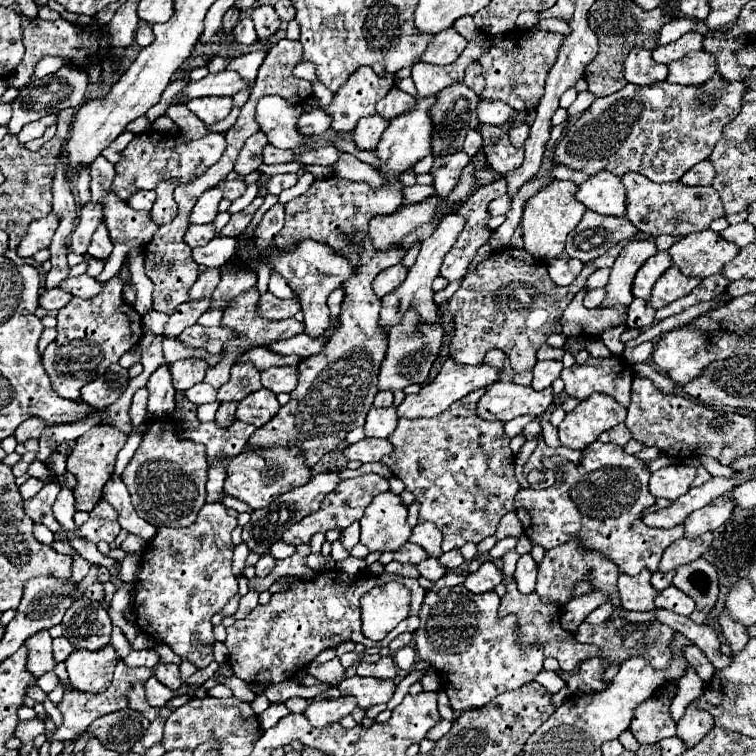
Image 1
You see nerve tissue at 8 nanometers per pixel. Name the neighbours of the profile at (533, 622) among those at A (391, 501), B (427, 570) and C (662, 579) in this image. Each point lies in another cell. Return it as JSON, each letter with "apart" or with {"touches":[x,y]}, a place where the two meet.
{"A":"apart","B":"apart","C":"apart"}

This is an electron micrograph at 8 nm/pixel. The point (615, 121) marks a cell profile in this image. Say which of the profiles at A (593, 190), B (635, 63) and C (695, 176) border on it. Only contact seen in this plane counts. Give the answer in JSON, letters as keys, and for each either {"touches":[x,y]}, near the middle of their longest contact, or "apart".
{"A":{"touches":[609,172]},"B":{"touches":[646,85]},"C":{"touches":[691,167]}}

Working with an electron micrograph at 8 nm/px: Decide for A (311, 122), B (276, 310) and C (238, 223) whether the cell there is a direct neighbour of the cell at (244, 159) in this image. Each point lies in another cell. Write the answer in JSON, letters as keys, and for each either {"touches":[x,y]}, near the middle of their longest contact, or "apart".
{"A":"apart","B":"apart","C":"apart"}

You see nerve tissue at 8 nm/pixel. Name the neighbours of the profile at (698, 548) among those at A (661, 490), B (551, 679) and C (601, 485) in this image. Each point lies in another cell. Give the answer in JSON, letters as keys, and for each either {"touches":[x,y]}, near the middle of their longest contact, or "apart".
{"A":"apart","B":"apart","C":{"touches":[665,549]}}

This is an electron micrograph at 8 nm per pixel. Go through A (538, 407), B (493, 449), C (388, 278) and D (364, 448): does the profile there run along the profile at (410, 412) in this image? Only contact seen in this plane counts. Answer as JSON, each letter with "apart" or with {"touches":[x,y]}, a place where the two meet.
{"A":{"touches":[493,383]},"B":{"touches":[442,410]},"C":"apart","D":"apart"}

